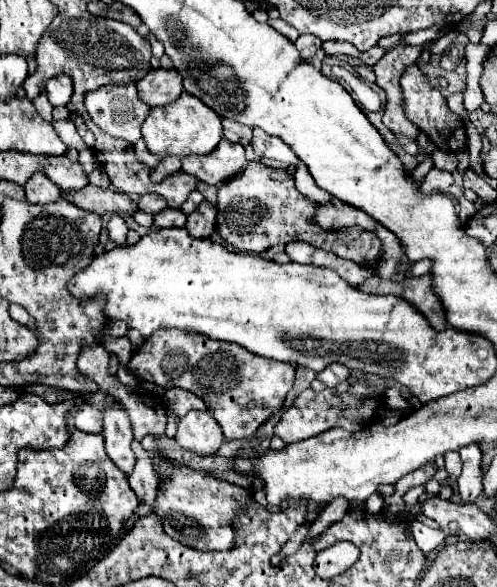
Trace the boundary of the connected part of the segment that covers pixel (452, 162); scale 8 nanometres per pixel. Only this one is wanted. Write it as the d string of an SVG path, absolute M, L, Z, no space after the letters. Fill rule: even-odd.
M437 148L433 151L431 158L438 169L451 173L457 170L459 162L455 153Z

